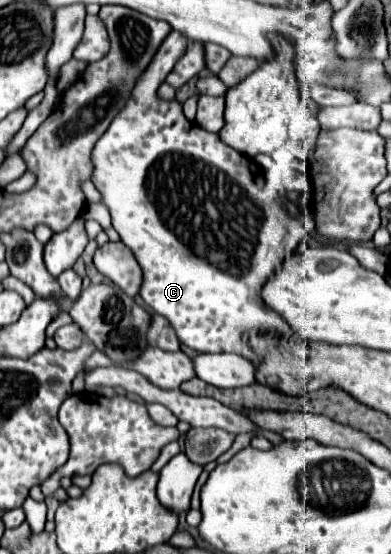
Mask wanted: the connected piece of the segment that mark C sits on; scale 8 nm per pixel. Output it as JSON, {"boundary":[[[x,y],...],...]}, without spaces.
{"boundary":[[[175,30],[163,40],[157,54],[153,56],[153,62],[149,64],[149,70],[145,70],[145,74],[137,80],[137,86],[133,88],[133,98],[129,98],[129,102],[125,104],[125,110],[121,110],[117,114],[117,118],[113,118],[111,126],[97,140],[97,144],[93,148],[93,178],[91,178],[91,182],[99,190],[103,204],[111,212],[111,226],[119,232],[121,242],[131,248],[139,266],[143,268],[143,286],[141,286],[139,294],[145,300],[145,304],[151,306],[157,314],[165,316],[171,322],[171,326],[175,328],[177,338],[181,342],[185,342],[189,348],[195,348],[197,352],[235,352],[235,354],[245,356],[251,362],[259,364],[257,354],[247,344],[247,334],[251,334],[251,332],[267,332],[267,334],[283,334],[283,336],[293,334],[293,330],[285,324],[285,320],[275,310],[271,310],[269,306],[263,304],[263,300],[259,298],[259,288],[271,278],[271,274],[283,262],[285,254],[291,252],[293,248],[297,248],[297,244],[305,236],[305,228],[301,226],[301,222],[297,218],[291,218],[287,214],[287,210],[279,198],[273,198],[263,190],[263,182],[255,180],[257,178],[257,166],[255,166],[255,176],[253,176],[253,166],[251,166],[251,160],[247,156],[237,154],[237,150],[223,144],[217,134],[211,134],[211,132],[203,130],[201,126],[197,126],[195,122],[189,122],[177,100],[161,100],[157,96],[159,84],[167,78],[173,64],[187,50],[187,44],[189,44],[189,40]]]}

